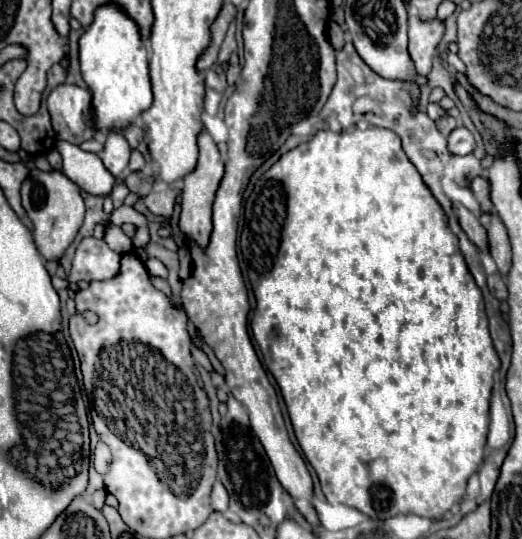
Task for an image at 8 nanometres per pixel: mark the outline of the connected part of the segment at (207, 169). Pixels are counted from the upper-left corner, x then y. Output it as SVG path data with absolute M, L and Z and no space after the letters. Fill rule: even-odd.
M202 132L198 138L198 146L200 146L200 156L198 156L198 166L192 174L184 176L184 190L182 190L182 214L180 214L180 230L192 238L202 250L208 246L210 242L210 234L212 234L212 202L214 202L214 194L220 186L220 180L224 176L224 162L220 160L220 152L214 144L214 140L210 138L208 132Z

